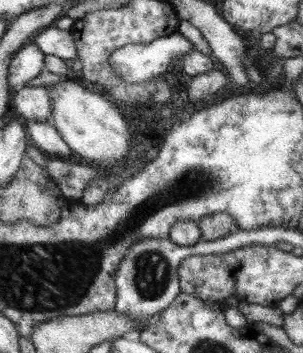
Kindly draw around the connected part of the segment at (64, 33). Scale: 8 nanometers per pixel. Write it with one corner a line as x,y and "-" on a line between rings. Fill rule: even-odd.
52,25
40,31
34,39
40,52
46,55
56,55
60,59
74,61
77,57
77,48
70,30
62,30

